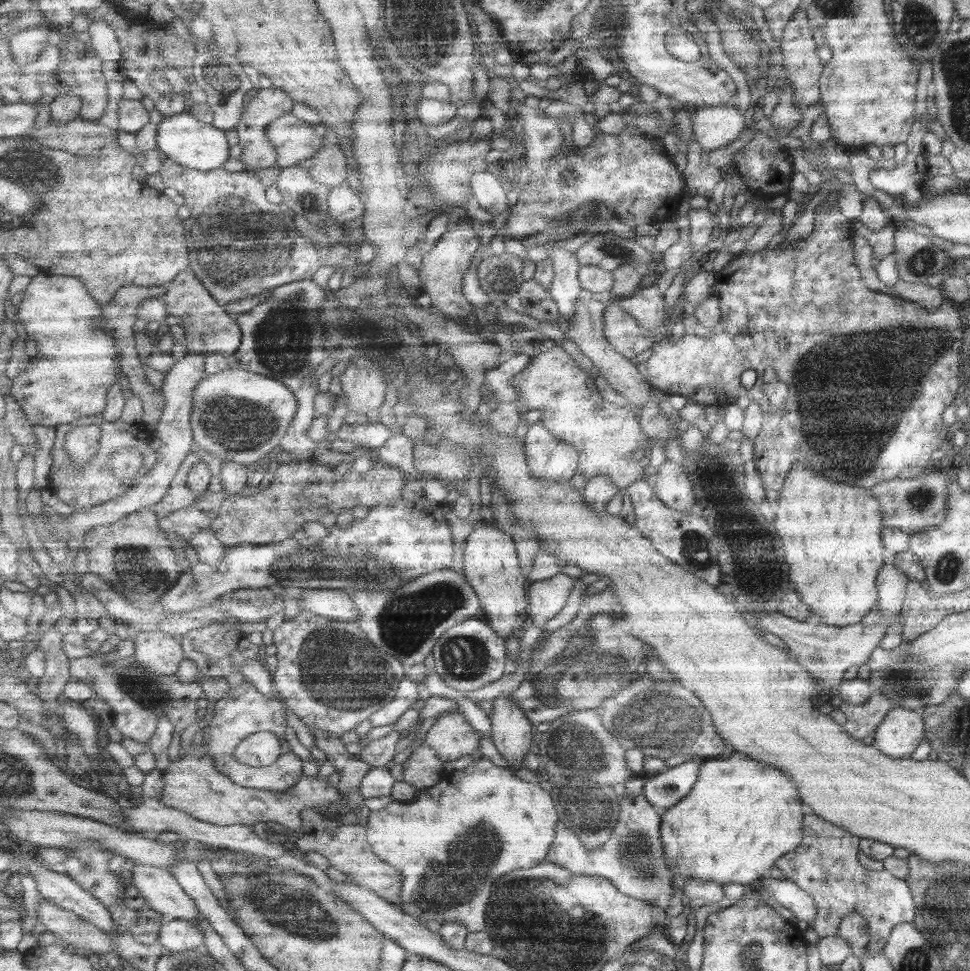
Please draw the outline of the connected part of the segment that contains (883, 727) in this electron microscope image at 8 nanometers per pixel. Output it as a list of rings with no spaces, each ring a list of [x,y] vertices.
[[[889,710],[883,722],[873,732],[873,746],[893,758],[893,760],[909,760],[913,750],[923,738],[923,720],[915,712],[909,710]]]

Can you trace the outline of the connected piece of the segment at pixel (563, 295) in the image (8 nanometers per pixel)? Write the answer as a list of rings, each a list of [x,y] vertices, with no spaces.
[[[549,244],[549,260],[553,260],[555,270],[557,270],[557,278],[553,280],[549,292],[553,294],[561,316],[569,322],[577,310],[577,302],[583,294],[583,286],[579,280],[581,268],[583,264],[579,262],[575,252],[565,252],[561,248],[553,248]]]

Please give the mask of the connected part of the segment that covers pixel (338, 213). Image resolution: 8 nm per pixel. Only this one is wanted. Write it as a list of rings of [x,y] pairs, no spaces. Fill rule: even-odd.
[[[349,182],[333,188],[329,198],[329,216],[337,226],[343,226],[343,222],[353,222],[359,216],[365,216],[365,204],[361,202],[361,196],[349,186]]]

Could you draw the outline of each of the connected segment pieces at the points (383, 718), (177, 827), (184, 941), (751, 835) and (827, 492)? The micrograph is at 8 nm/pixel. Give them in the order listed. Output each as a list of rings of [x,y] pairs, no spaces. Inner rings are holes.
[[[405,678],[399,684],[399,692],[397,692],[397,700],[391,700],[385,708],[381,708],[379,712],[375,712],[369,720],[373,728],[381,728],[381,726],[395,726],[395,722],[413,708],[415,702],[419,702],[419,682],[413,682],[409,678]]]
[[[163,752],[163,754],[157,754],[157,766],[155,770],[151,770],[149,774],[145,774],[145,780],[143,780],[143,786],[141,786],[141,804],[137,806],[129,806],[127,802],[121,804],[123,808],[123,814],[125,814],[125,820],[127,824],[135,830],[135,832],[143,832],[143,834],[149,834],[149,832],[157,832],[157,834],[163,834],[163,832],[177,832],[181,834],[181,838],[185,842],[203,842],[205,846],[211,846],[211,850],[229,850],[229,852],[245,852],[245,854],[253,854],[253,856],[259,856],[263,860],[275,860],[275,858],[281,858],[285,852],[283,844],[279,844],[277,840],[261,840],[251,826],[245,826],[245,824],[231,824],[231,826],[217,826],[217,824],[209,824],[209,822],[201,822],[197,818],[193,818],[191,814],[183,812],[183,810],[177,810],[177,808],[169,808],[161,802],[163,798],[163,790],[165,790],[165,772],[167,768],[173,764],[169,754]]]
[[[171,920],[163,924],[159,942],[163,950],[169,952],[191,952],[205,948],[205,934],[197,928],[197,924],[189,920]]]
[[[731,752],[729,758],[709,758],[707,762],[701,762],[701,776],[693,792],[663,814],[661,832],[665,834],[665,856],[669,858],[677,880],[683,884],[685,880],[689,882],[689,878],[699,878],[723,886],[741,884],[755,888],[755,882],[765,876],[781,856],[799,848],[803,840],[803,816],[807,812],[805,806],[801,806],[803,802],[797,796],[793,780],[789,780],[785,772],[755,762],[739,752]]]
[[[793,464],[793,472],[785,478],[785,492],[779,492],[777,510],[775,510],[775,532],[781,538],[781,550],[787,564],[787,580],[793,584],[793,590],[807,606],[807,610],[819,616],[819,622],[833,628],[847,628],[859,624],[877,604],[877,574],[887,558],[881,546],[881,512],[877,500],[859,486],[833,484],[807,472],[803,464]]]

